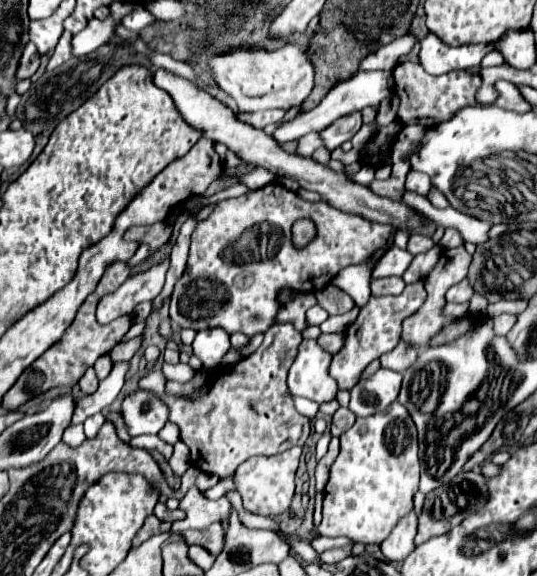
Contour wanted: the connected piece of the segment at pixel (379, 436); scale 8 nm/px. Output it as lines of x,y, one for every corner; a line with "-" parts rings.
399,402
391,410
357,422
341,434
341,452
333,462
325,486
321,536
347,536
361,544
381,544
395,524
413,512
413,496
419,490
419,442
417,428
407,408

